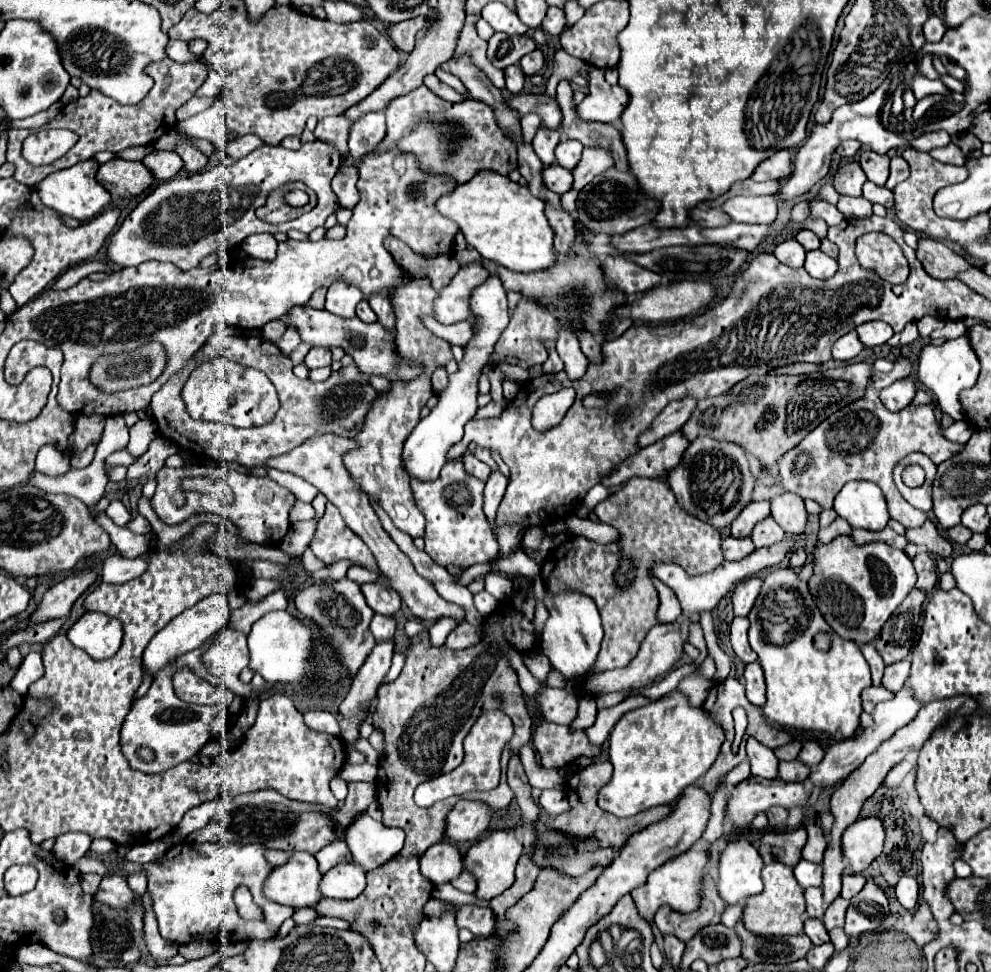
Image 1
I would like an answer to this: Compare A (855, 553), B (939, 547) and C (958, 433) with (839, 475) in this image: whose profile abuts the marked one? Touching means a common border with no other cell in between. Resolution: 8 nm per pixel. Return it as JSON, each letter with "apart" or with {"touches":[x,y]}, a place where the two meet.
{"A":"apart","B":{"touches":[919,526]},"C":{"touches":[948,439]}}

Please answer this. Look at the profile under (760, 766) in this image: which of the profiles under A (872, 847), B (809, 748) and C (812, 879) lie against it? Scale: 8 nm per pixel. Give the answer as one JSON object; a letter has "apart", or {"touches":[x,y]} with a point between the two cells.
{"A":"apart","B":"apart","C":"apart"}

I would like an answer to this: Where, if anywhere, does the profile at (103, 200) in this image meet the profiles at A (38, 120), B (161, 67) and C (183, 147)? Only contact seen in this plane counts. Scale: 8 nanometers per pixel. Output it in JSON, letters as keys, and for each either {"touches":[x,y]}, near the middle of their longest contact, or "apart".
{"A":"apart","B":{"touches":[62,169]},"C":"apart"}

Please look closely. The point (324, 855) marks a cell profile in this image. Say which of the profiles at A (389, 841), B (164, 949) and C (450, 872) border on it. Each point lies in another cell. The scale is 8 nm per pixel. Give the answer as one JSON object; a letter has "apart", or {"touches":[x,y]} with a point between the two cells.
{"A":{"touches":[348,849]},"B":"apart","C":"apart"}

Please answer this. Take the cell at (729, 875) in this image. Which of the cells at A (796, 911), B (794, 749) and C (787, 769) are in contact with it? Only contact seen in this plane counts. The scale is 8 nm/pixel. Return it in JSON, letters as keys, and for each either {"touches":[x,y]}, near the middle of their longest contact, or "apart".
{"A":{"touches":[762,886]},"B":"apart","C":"apart"}

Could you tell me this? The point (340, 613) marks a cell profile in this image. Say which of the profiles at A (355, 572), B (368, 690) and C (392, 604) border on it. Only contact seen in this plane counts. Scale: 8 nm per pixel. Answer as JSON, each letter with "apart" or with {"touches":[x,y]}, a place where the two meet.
{"A":{"touches":[353,580]},"B":{"touches":[365,658]},"C":{"touches":[365,600]}}

